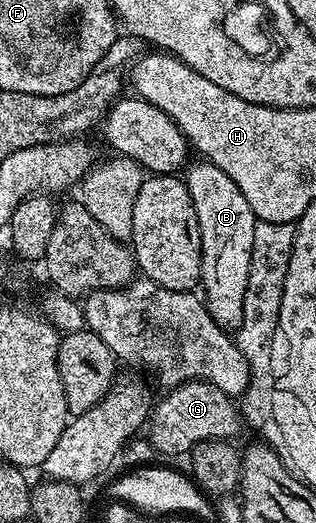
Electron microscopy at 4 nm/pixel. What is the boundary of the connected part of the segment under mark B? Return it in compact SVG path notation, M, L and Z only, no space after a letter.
M192 162L185 174L189 197L193 197L193 209L197 213L197 225L201 229L198 286L203 287L201 298L213 321L221 328L235 329L243 316L245 289L249 283L249 261L253 253L253 229L257 220L253 209L249 209L249 201L245 201L241 189L233 185L226 173L221 173L221 169L212 163L198 162Z

